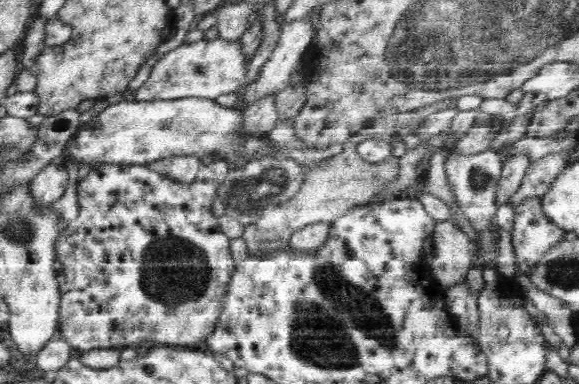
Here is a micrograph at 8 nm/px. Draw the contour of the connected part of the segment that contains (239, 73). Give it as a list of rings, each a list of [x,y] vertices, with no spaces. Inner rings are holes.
[[[223,40],[185,44],[167,53],[152,65],[147,82],[135,92],[134,100],[139,103],[173,100],[214,101],[227,93],[240,93],[247,83],[243,56],[239,55],[239,44],[225,43]]]

